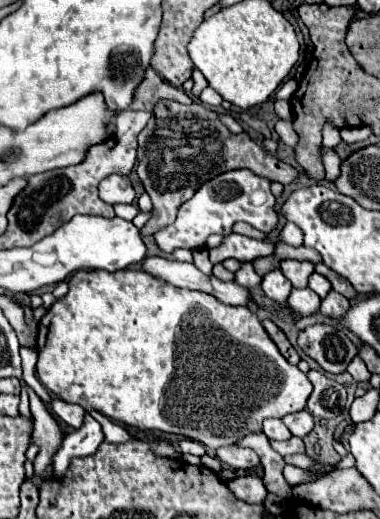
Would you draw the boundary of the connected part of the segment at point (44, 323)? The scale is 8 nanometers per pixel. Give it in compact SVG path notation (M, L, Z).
M126 269L126 271L116 271L110 275L108 271L78 271L70 277L68 281L70 291L64 299L58 299L50 309L48 315L42 317L38 323L38 365L36 365L36 375L42 379L46 389L52 393L60 395L68 403L76 403L84 407L86 411L100 411L102 415L110 417L116 423L122 423L126 427L134 427L140 431L160 431L160 433L176 433L184 435L188 439L204 443L208 449L218 449L218 447L232 447L242 439L244 435L250 433L260 433L262 431L262 421L268 417L284 417L294 411L306 409L306 401L312 393L312 383L308 377L296 367L290 365L274 347L272 339L266 335L264 327L260 325L258 317L248 309L248 307L230 307L218 303L214 297L200 293L200 291L190 291L190 289L180 289L174 287L154 275L148 275L146 271L138 269Z

